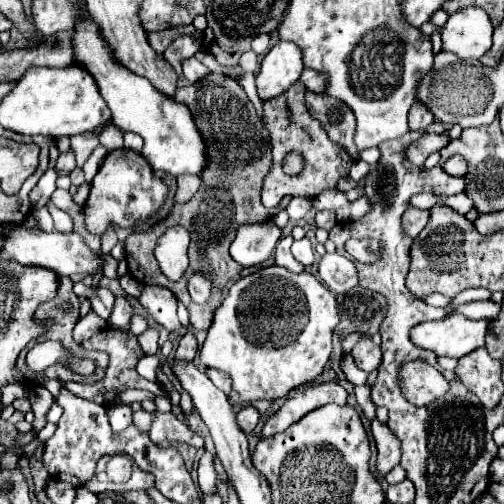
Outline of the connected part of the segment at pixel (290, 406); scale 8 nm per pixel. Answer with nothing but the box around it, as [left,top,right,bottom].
[260,382,348,438]

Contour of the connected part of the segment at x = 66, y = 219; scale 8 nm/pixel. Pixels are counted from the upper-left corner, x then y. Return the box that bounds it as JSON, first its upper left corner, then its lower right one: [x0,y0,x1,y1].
[46,202,72,232]

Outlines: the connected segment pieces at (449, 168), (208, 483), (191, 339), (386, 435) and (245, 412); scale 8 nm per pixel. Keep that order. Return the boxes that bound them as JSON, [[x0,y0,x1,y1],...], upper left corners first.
[[442,154,466,176],[198,450,216,494],[176,332,198,360],[372,418,402,474],[238,406,260,434]]

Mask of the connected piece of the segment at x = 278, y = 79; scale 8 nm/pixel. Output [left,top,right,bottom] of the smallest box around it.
[256,40,302,102]

